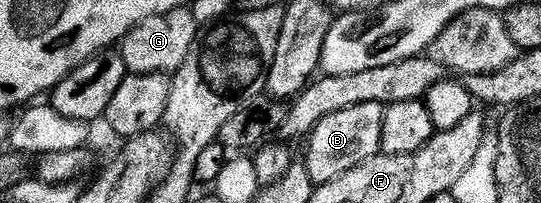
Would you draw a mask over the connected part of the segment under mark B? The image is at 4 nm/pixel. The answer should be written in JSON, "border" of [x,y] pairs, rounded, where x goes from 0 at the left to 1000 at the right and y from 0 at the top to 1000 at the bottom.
{"border":[[[680,498],[599,557],[597,581],[567,655],[569,714],[564,719],[558,764],[560,808],[579,911],[610,897],[610,877],[647,837],[656,808],[665,808],[677,778],[702,749],[710,537],[712,517]]]}

